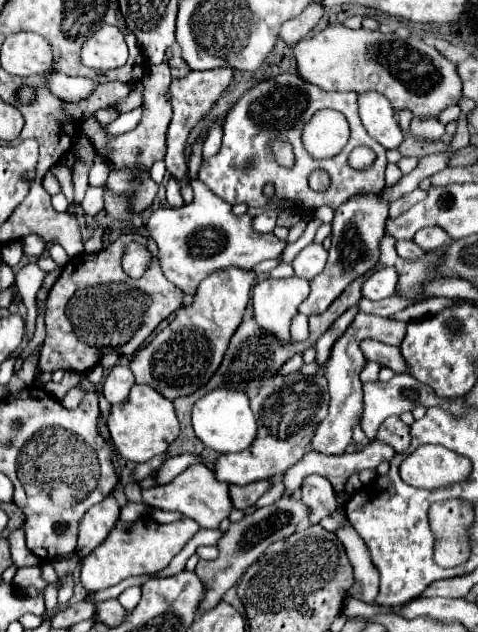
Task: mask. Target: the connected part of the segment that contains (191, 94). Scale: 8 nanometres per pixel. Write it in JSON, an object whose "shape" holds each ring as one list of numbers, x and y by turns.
{"shape":[[220,67,220,69,210,69,210,71,190,71,186,77,182,79,172,79,170,89,168,89,168,101,172,105,172,121,168,125,168,133,166,133,166,169,170,175,174,175,178,181,188,177,188,163,184,157,184,149,186,149,186,141,190,131,194,129,194,125,212,111,212,107,216,105,216,101,220,99,220,95,226,91,226,87,230,85,234,77,234,69,230,67]]}

